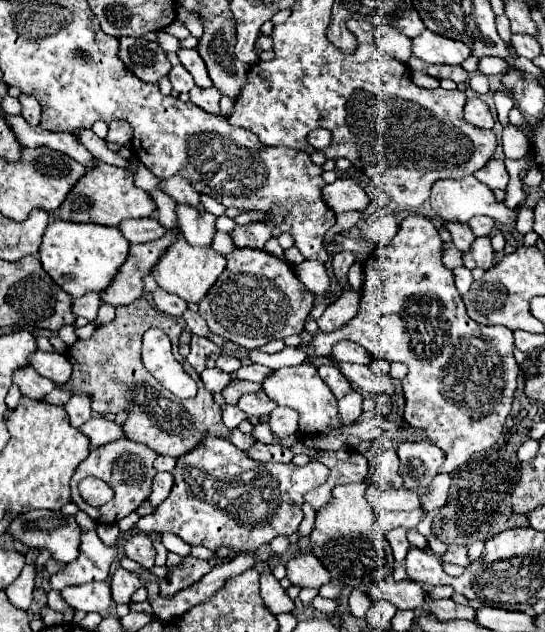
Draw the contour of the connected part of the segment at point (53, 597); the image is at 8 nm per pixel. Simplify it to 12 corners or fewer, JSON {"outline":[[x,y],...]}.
{"outline":[[60,591],[48,593],[48,607],[54,611],[70,609]]}

